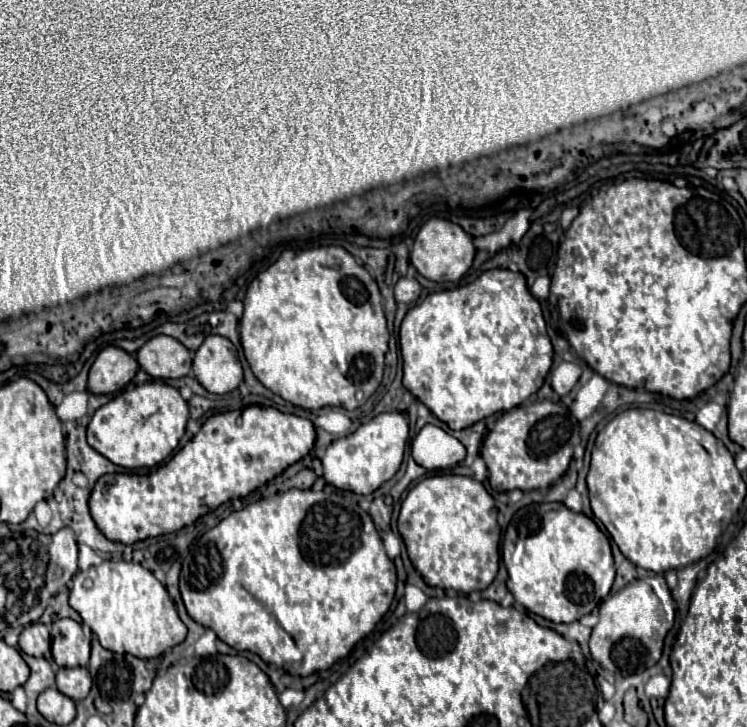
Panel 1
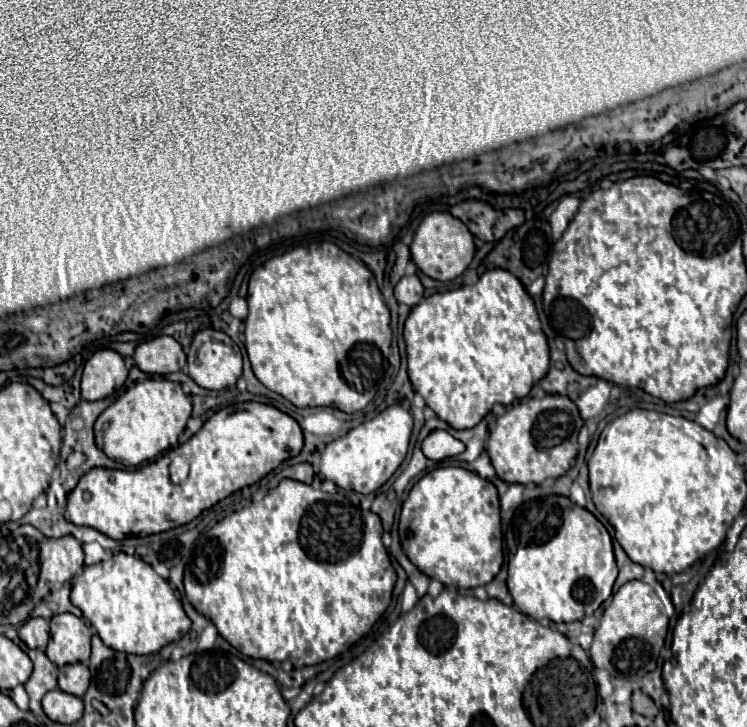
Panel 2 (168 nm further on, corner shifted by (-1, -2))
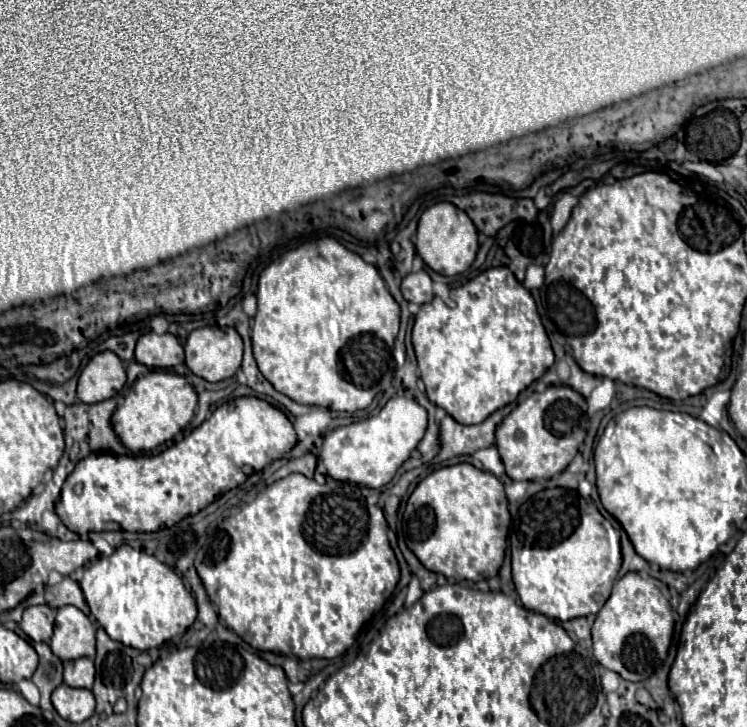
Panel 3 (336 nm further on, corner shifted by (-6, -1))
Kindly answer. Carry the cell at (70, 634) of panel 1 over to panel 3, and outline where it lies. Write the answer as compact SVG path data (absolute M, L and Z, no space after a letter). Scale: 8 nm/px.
M60 607L54 623L54 635L50 641L52 653L62 661L80 657L94 657L96 629L90 619L76 607Z

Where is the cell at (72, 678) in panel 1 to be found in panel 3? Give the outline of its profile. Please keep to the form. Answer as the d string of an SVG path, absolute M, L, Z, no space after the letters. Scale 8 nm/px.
M88 657L64 663L64 683L68 687L90 689L94 683L94 663Z

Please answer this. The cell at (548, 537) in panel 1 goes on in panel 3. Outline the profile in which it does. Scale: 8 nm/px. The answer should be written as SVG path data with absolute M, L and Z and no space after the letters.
M544 489L530 497L526 505L518 509L518 515L510 527L510 551L512 551L512 579L522 605L530 611L542 613L556 621L568 621L598 613L608 601L618 569L622 565L619 532L605 519L596 506L588 503L570 489Z

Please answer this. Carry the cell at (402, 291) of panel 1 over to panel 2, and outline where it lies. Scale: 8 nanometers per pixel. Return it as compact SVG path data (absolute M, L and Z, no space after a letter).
M403 276L395 286L397 302L407 304L407 306L419 304L423 298L423 292L425 292L425 288L417 276Z

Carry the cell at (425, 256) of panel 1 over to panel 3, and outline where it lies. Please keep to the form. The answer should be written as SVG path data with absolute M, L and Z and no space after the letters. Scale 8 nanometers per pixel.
M436 203L428 207L418 221L416 251L424 263L440 275L458 275L464 273L478 253L478 231L470 217L464 211L458 211L452 203Z

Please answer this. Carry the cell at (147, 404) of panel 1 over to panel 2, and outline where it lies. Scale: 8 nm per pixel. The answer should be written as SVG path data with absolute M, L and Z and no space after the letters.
M147 378L143 382L133 384L131 388L125 390L125 394L121 394L95 422L95 440L97 446L115 462L123 464L123 466L139 466L147 460L153 460L155 456L171 450L177 446L177 438L179 432L185 430L185 424L191 416L191 398L181 390L181 384L171 382L167 378Z

